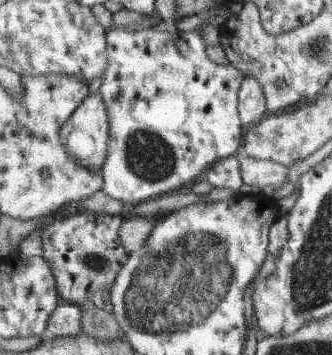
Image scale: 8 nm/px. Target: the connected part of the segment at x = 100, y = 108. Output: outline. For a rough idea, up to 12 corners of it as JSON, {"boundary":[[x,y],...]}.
{"boundary":[[101,92],[59,135],[70,156],[102,173],[112,136]]}

